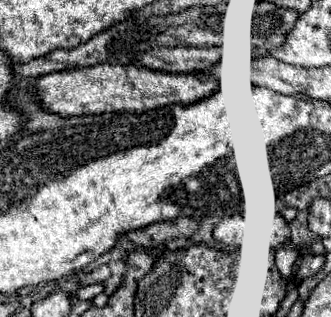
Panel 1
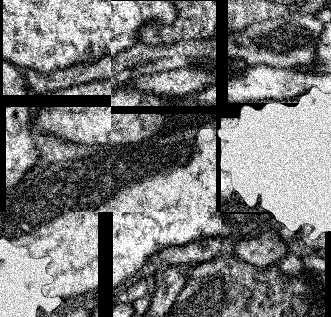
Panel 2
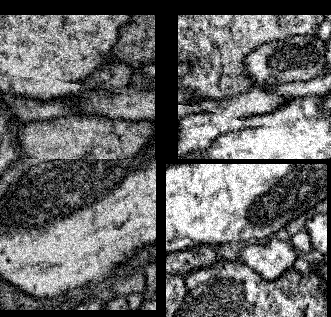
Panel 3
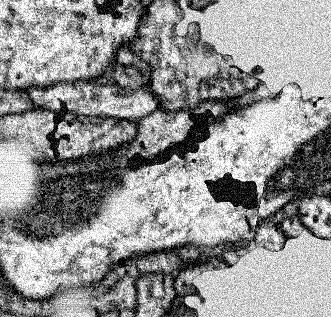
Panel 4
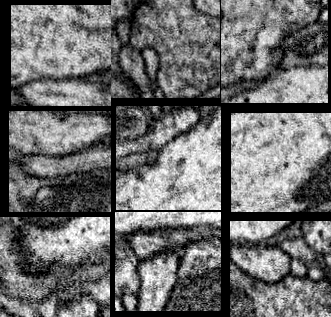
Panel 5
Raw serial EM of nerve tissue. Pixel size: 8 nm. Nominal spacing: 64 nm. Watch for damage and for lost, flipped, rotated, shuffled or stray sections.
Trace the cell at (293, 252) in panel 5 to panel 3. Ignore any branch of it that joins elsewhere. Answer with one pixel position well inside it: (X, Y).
(301, 242)

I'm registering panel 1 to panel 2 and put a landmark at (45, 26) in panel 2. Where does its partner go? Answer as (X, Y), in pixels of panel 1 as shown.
(27, 16)

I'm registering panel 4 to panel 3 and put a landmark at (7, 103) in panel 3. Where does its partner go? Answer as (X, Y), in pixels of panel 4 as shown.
(4, 95)

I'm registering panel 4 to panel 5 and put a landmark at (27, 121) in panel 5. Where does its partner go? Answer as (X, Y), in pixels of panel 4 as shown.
(17, 125)

